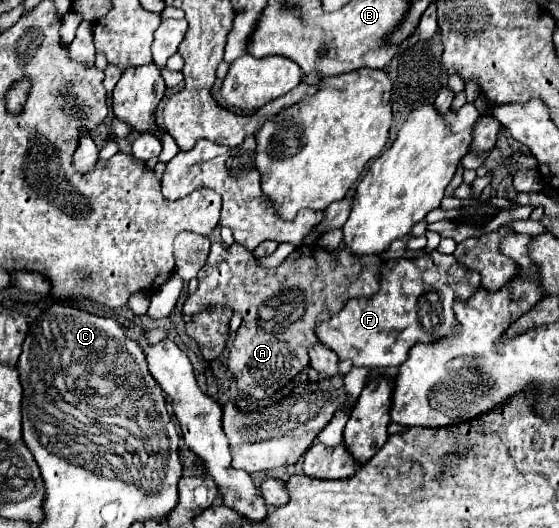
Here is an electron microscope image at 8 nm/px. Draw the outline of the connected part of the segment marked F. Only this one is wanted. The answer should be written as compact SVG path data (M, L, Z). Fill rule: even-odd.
M434 251L428 255L420 255L416 259L384 261L380 267L380 291L372 297L348 299L346 305L336 315L332 315L328 321L322 321L320 325L316 325L316 335L320 341L324 341L324 345L328 345L338 355L338 359L350 359L354 365L366 365L366 367L374 367L374 369L402 365L408 359L408 351L418 341L434 341L434 339L440 339L440 337L452 333L452 329L456 327L456 317L452 313L452 303L456 301L454 287L462 285L462 283L472 285L472 291L478 289L480 273L460 265L454 259L454 255L442 255L442 253ZM434 267L438 267L440 281L434 285L428 285L428 283L424 283L424 273Z

